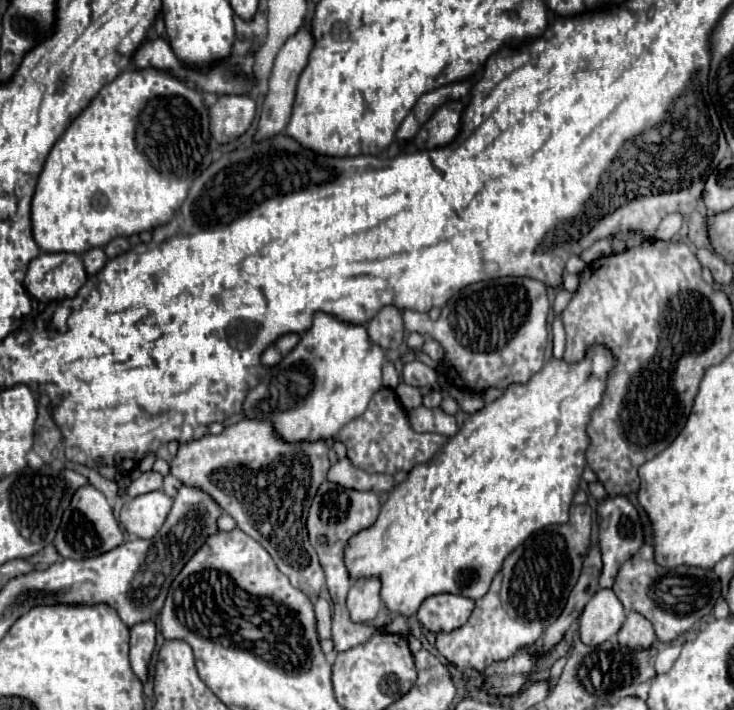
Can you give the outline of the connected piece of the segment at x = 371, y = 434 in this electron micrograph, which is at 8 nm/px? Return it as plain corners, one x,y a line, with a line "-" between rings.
379,389
371,401
365,413
357,419
353,419
349,425
341,429
337,435
341,443
347,447
347,459
367,471
367,473
389,473
393,475
395,471
411,471
419,463
427,463
445,443
447,437
439,433
417,433
409,425
407,411
401,407
401,403
395,397
393,389

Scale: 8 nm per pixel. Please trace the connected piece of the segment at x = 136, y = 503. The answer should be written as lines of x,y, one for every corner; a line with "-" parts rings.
151,491
127,501
119,513
119,519
127,533
141,539
151,539
167,519
171,505
173,499
165,491

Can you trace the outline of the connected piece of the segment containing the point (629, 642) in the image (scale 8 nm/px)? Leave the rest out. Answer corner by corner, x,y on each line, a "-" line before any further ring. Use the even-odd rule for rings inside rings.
639,613
627,615
627,621
621,627
617,637
619,637
619,643
623,647
629,647
633,651
645,651
655,641
653,625
649,625
649,621
645,621
645,617
641,617

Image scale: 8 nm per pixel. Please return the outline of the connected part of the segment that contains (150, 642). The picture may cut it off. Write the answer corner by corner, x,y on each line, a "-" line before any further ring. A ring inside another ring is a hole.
145,621
141,625
131,627
131,667
133,673
145,681
147,679
147,663
155,649
155,623

